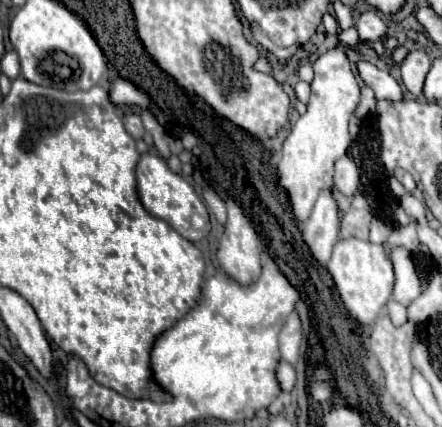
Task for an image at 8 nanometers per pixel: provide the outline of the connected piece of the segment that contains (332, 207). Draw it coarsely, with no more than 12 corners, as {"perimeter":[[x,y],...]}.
{"perimeter":[[316,199],[302,237],[324,265],[338,241],[338,203]]}

